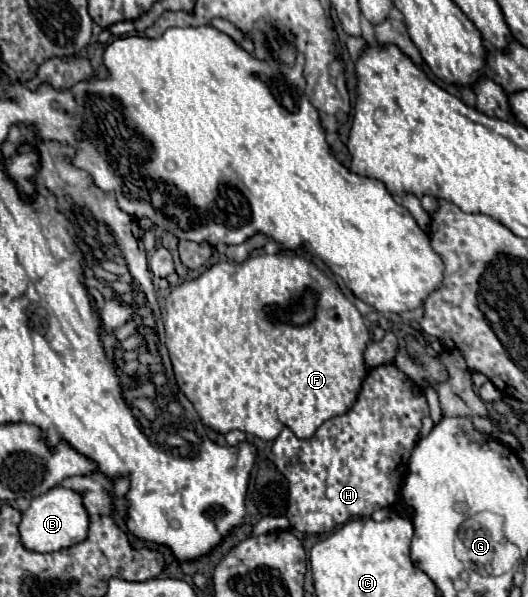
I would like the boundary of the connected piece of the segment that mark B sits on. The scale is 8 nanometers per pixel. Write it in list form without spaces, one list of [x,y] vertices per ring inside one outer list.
[[[56,486],[50,488],[46,494],[32,500],[28,510],[22,514],[22,522],[18,526],[20,530],[20,542],[26,546],[26,550],[34,552],[56,552],[68,546],[74,546],[86,538],[88,532],[88,514],[82,506],[80,494],[74,490]]]

